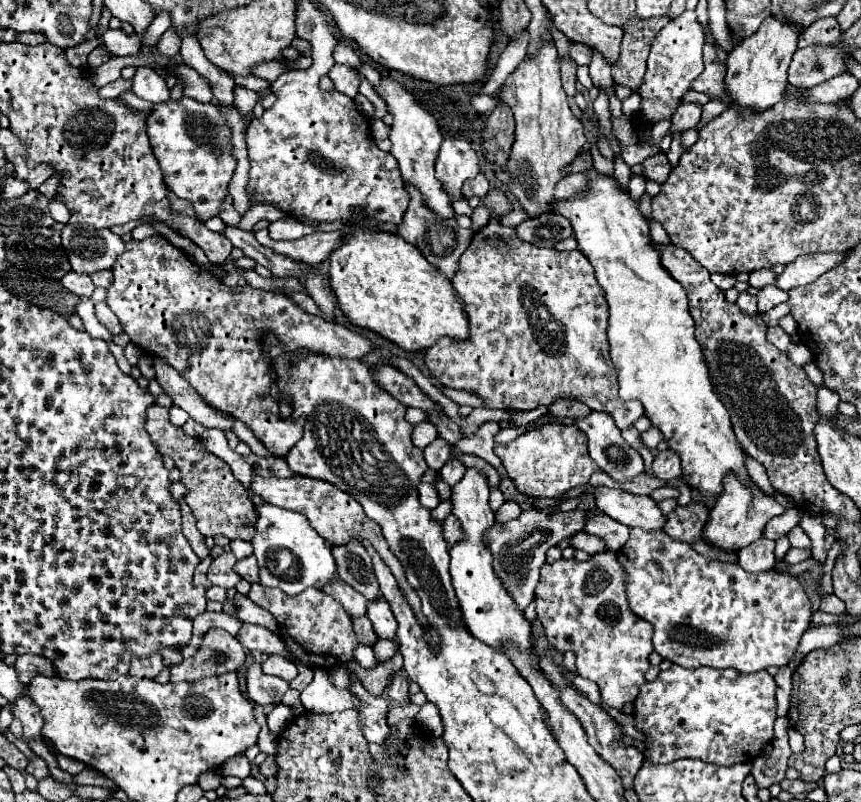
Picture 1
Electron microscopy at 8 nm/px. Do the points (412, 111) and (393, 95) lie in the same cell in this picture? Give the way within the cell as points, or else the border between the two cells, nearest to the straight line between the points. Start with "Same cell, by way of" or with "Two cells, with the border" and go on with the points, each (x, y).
Same cell, by way of (401, 107)

